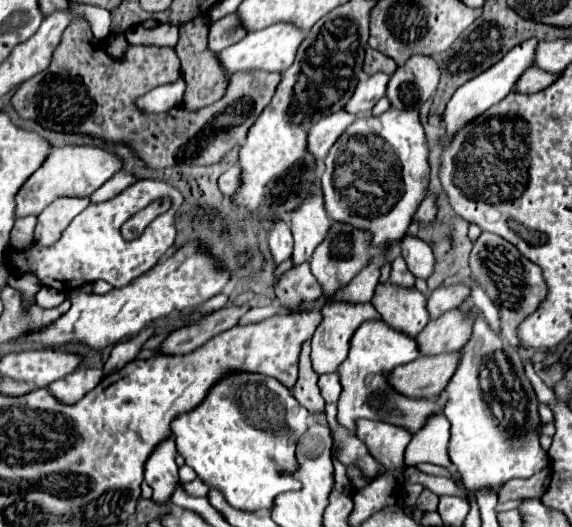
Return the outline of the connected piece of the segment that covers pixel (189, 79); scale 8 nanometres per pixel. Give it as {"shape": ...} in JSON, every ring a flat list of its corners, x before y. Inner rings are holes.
{"shape":[[198,16,180,28,180,40,176,44,176,54,180,58,180,74,186,82,184,106,188,110,198,110,208,104,214,104,224,96,228,86,224,68,220,68,220,60,216,60,216,54,208,48,208,30,210,30,208,16]]}

